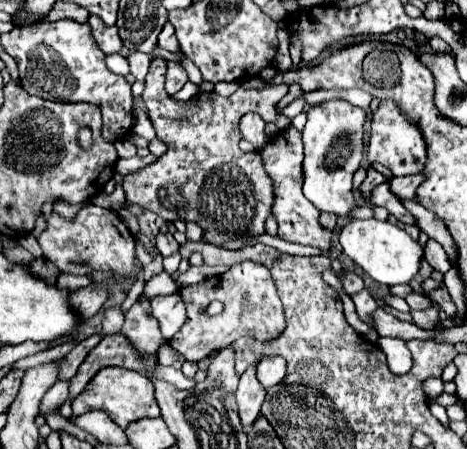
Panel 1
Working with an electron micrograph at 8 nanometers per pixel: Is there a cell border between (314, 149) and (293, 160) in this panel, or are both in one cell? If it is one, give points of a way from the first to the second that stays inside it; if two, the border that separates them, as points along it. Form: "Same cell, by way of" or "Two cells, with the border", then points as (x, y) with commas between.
Two cells, with the border (302, 133), (304, 145), (304, 183), (302, 190), (304, 196), (320, 212)

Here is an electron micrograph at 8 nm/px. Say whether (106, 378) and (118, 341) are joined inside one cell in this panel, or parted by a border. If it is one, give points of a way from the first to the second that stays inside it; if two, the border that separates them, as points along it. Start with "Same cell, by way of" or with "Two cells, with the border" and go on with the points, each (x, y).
Two cells, with the border (72, 400), (75, 400), (79, 393), (89, 384), (89, 381), (105, 367), (119, 366), (130, 370), (141, 370)

